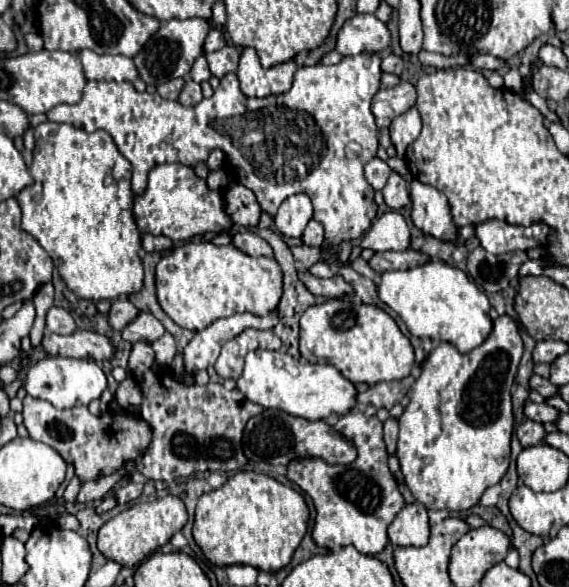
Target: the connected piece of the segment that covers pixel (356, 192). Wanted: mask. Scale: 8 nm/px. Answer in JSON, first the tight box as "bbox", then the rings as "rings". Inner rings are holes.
{"bbox":[48,52,380,248],"rings":[[[362,52],[358,56],[346,56],[340,64],[334,64],[334,66],[324,66],[324,64],[316,64],[316,66],[302,66],[298,68],[298,72],[294,74],[294,82],[292,82],[292,88],[284,94],[278,94],[278,96],[272,96],[272,104],[268,106],[262,106],[262,108],[268,108],[266,114],[260,114],[260,98],[244,98],[244,94],[240,92],[240,86],[238,86],[238,78],[236,74],[226,74],[222,80],[220,80],[220,86],[214,90],[214,94],[210,98],[204,98],[200,104],[196,106],[182,106],[180,102],[172,102],[172,100],[164,100],[160,94],[148,94],[148,92],[136,92],[134,86],[130,82],[94,82],[94,80],[88,80],[86,86],[84,86],[84,92],[82,92],[82,100],[78,104],[58,104],[54,106],[50,112],[48,112],[48,120],[54,120],[54,122],[64,122],[64,124],[72,124],[74,128],[86,128],[86,132],[94,132],[96,128],[102,128],[106,130],[112,138],[114,138],[114,144],[118,146],[120,154],[124,158],[130,160],[134,172],[132,172],[132,192],[136,196],[140,196],[144,190],[146,190],[146,180],[148,180],[148,172],[156,166],[156,164],[164,164],[164,162],[180,162],[180,164],[186,164],[190,168],[194,168],[198,162],[206,162],[208,160],[208,154],[216,148],[220,148],[226,156],[226,164],[232,166],[232,172],[236,174],[238,182],[244,184],[246,188],[250,188],[254,194],[256,194],[256,200],[262,208],[262,212],[266,214],[276,214],[280,202],[290,196],[290,194],[296,194],[296,192],[304,192],[310,200],[312,200],[312,206],[314,206],[314,220],[318,220],[322,226],[324,226],[324,246],[332,248],[332,246],[338,246],[342,240],[354,240],[354,238],[360,238],[366,234],[366,230],[370,228],[372,220],[376,218],[376,202],[374,202],[374,190],[372,186],[366,182],[364,178],[364,166],[368,160],[372,160],[376,156],[376,150],[378,150],[378,128],[374,124],[374,116],[370,112],[370,102],[372,102],[372,96],[378,92],[380,88],[380,56],[378,54],[368,54],[368,52]],[[230,142],[232,142],[232,150],[238,150],[236,154],[240,158],[232,158],[232,150],[230,150]],[[350,142],[356,142],[362,152],[358,156],[346,156],[346,144]]]}

